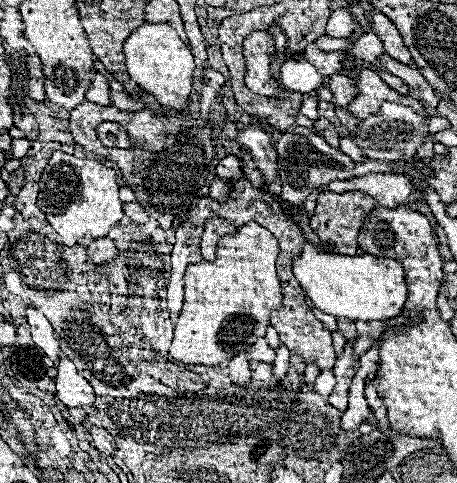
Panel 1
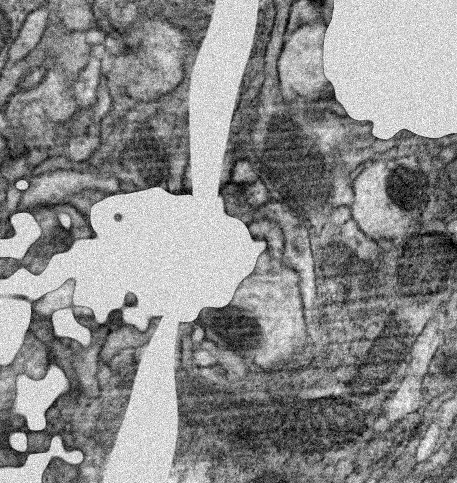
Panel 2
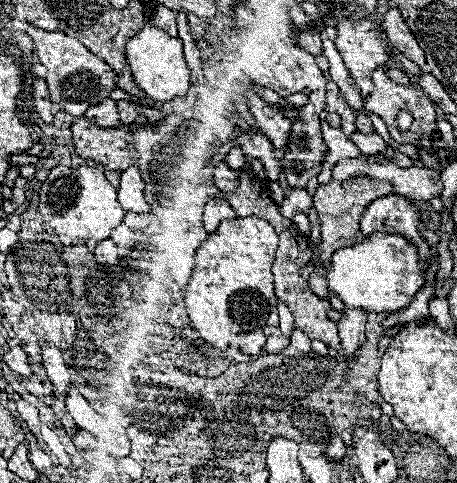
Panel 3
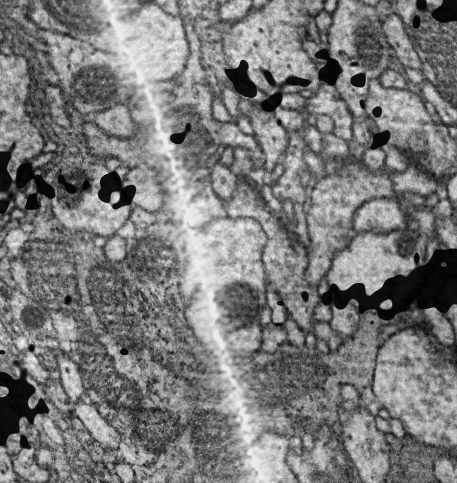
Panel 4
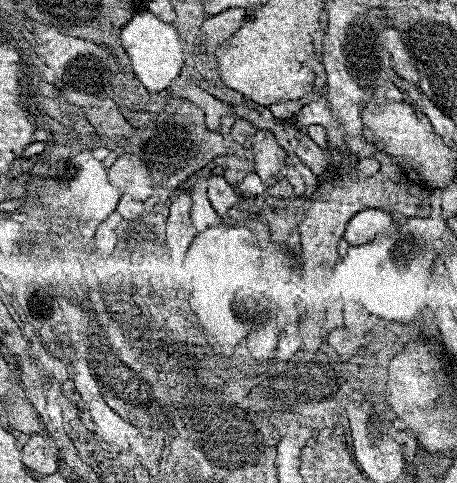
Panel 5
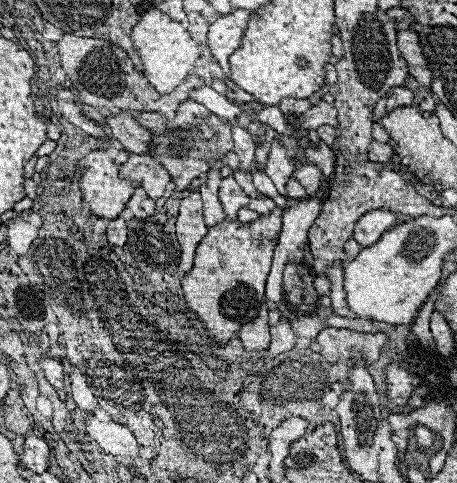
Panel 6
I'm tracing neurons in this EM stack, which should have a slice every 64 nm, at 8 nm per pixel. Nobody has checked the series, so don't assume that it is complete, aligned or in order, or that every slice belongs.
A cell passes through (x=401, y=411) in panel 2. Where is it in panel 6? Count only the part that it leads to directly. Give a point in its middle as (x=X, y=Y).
(x=119, y=442)

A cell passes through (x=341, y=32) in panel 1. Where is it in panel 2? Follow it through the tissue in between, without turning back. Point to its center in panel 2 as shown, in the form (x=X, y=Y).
(x=74, y=14)

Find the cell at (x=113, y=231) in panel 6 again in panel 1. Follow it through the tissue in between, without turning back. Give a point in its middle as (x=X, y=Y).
(x=102, y=251)

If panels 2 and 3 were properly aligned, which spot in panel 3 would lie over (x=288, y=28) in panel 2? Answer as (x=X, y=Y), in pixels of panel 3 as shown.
(x=176, y=36)

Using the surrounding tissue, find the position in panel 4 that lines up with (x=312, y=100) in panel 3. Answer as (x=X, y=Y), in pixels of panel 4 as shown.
(x=305, y=101)

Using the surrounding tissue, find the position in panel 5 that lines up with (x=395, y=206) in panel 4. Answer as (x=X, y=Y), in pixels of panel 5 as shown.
(x=388, y=216)

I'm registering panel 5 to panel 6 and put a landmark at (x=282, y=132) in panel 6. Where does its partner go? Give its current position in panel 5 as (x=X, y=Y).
(x=272, y=132)

